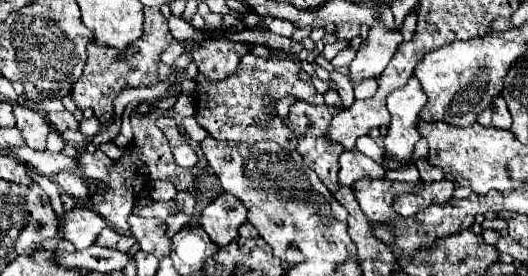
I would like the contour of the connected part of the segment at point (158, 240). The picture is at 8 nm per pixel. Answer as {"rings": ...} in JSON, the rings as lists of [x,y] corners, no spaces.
{"rings":[[[130,215],[130,225],[132,225],[132,233],[134,233],[136,241],[140,243],[142,251],[152,253],[158,259],[162,259],[164,255],[170,255],[172,241],[166,235],[166,221],[164,219]]]}

